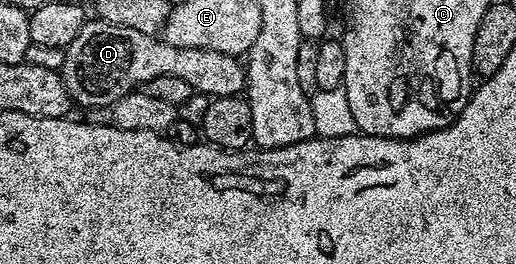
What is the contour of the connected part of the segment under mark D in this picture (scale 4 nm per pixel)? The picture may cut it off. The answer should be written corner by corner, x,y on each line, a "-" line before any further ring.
100,19
86,20
83,31
75,35
69,48
64,50
65,58
60,67
60,75
69,92
70,102
74,106
86,105
89,109
112,107
123,95
140,90
151,79
159,79
159,75
175,75
191,83
194,91
204,93
206,97
236,97
246,92
245,65
238,58
211,51
210,49
184,49
169,45
151,33
135,31
135,27
119,27
109,25

